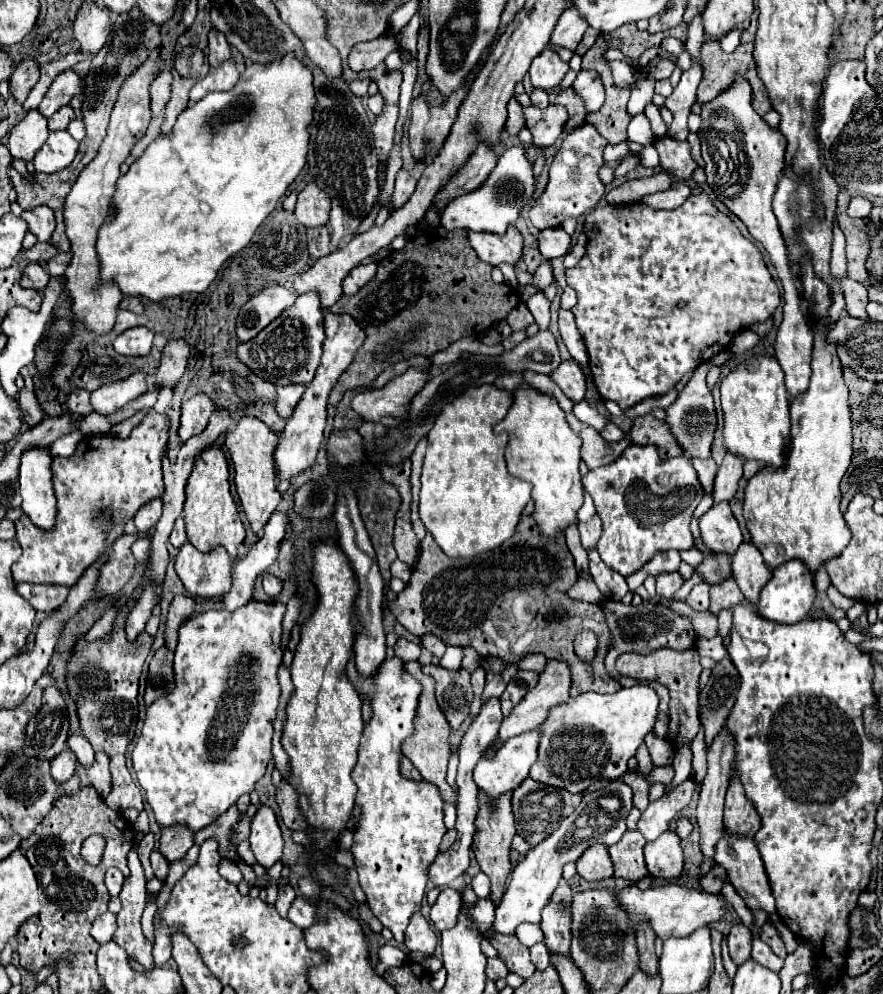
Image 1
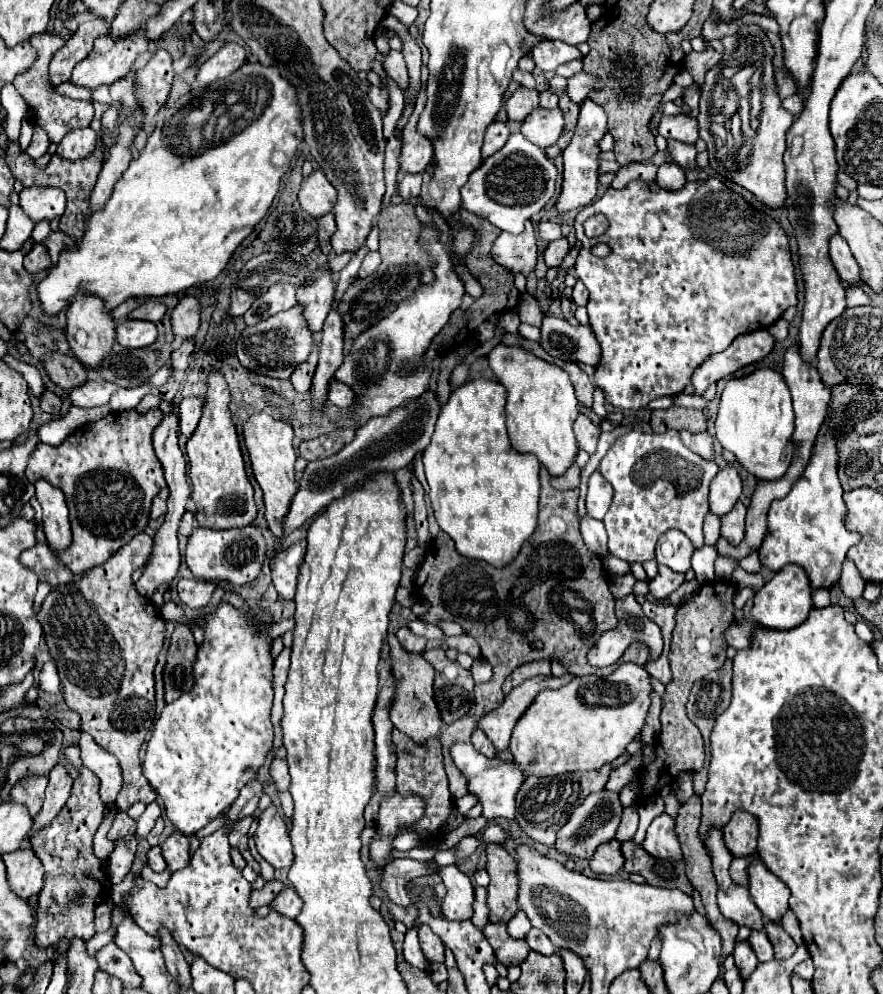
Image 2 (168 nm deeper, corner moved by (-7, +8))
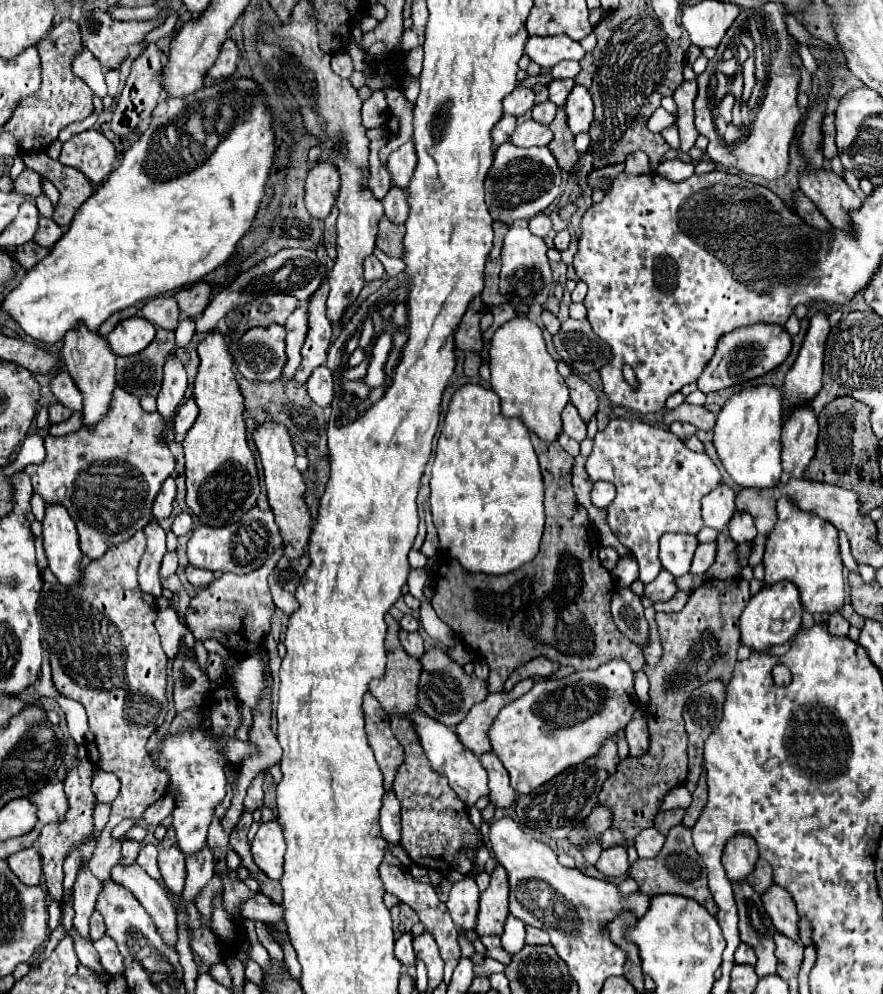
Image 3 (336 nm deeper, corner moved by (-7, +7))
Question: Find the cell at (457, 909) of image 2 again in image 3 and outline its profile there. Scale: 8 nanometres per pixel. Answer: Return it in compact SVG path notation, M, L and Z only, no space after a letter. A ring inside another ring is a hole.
M473 871L467 873L465 879L453 885L449 901L447 901L447 909L449 909L453 923L459 929L463 931L475 929L477 911L479 911L479 889L477 889Z

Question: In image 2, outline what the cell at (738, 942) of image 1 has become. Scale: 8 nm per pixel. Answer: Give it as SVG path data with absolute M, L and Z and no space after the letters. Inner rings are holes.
M739 940L739 942L735 944L733 956L735 956L735 966L737 966L739 972L741 972L741 978L747 978L747 976L757 968L757 964L759 964L759 960L757 960L755 952L749 948L747 940Z

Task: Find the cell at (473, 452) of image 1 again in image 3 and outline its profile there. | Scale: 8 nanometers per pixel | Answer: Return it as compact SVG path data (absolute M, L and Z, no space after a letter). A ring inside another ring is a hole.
M463 385L459 391L455 391L455 395L453 395L453 399L449 403L449 411L447 411L445 421L443 421L443 429L441 429L441 435L439 435L439 441L437 441L437 449L435 449L435 461L433 461L433 471L431 471L431 501L429 503L431 503L431 515L433 515L433 523L435 523L443 553L457 559L471 573L503 575L503 573L519 569L523 563L529 563L537 555L539 541L541 541L541 535L543 535L543 523L545 523L543 479L541 479L537 455L533 451L529 431L525 429L525 425L521 425L521 421L517 421L517 419L507 419L501 413L499 397L497 397L495 391L483 389L479 385Z

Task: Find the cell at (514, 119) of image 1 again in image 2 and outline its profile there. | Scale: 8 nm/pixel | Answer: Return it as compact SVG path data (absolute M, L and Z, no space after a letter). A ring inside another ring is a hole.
M517 88L513 96L507 100L507 118L515 122L523 122L531 110L539 106L539 92L537 90L527 90L527 88Z

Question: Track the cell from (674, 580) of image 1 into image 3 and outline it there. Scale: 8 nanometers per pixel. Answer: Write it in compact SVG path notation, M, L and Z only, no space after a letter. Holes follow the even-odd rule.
M661 569L661 573L657 575L655 581L645 585L645 597L649 597L653 603L669 601L675 595L675 591L677 591L675 577L665 569Z

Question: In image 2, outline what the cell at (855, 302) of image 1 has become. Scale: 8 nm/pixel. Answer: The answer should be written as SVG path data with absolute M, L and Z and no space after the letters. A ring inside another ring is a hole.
M835 234L831 238L829 254L831 254L831 260L833 260L841 280L847 282L849 286L861 286L861 280L857 280L857 260L853 260L849 246L845 244L845 240L839 234Z

